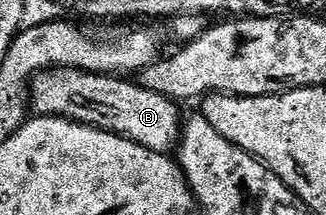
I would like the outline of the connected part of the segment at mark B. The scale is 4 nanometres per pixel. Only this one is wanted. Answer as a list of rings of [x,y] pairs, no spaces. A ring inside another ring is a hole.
[[[44,69],[35,75],[30,82],[29,108],[39,117],[66,117],[81,125],[91,125],[126,137],[140,143],[140,147],[148,147],[148,151],[164,154],[169,154],[177,146],[184,124],[184,113],[178,110],[181,109],[179,102],[156,95],[156,91],[148,91],[130,79],[108,77],[105,73],[85,73],[79,69]]]

